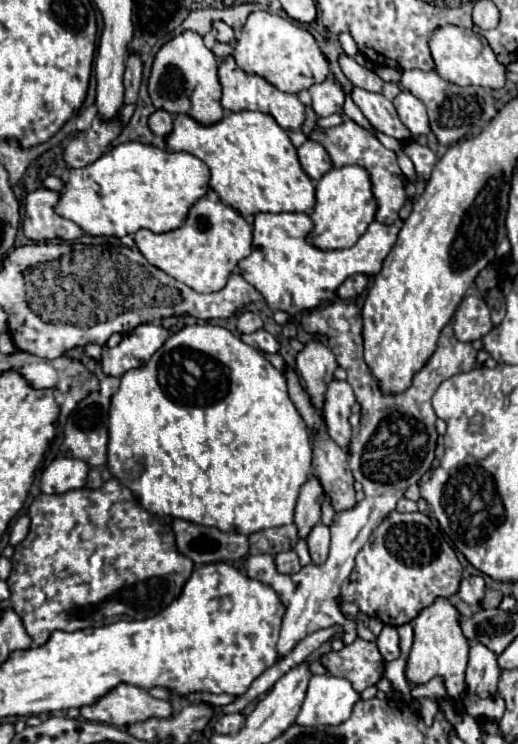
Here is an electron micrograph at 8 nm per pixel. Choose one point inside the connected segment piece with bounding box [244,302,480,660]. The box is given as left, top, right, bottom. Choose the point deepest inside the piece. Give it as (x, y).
(394, 445)

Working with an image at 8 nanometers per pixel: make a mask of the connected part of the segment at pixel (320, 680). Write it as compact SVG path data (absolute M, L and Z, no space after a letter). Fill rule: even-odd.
M312 676L296 722L302 726L336 726L352 716L358 700L360 692L346 678Z

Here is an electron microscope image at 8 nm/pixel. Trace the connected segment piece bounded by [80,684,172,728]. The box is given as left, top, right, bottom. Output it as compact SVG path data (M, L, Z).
M120 684L114 692L108 692L98 704L80 708L80 714L90 722L104 722L118 728L144 722L148 718L170 718L172 706L170 702L156 700L148 694L148 690Z

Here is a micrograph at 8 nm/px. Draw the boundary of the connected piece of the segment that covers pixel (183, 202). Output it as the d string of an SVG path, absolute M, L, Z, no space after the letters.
M126 142L94 164L70 170L66 192L60 194L56 212L76 222L92 236L126 236L140 228L156 234L176 230L190 208L210 192L208 166L188 152L168 152L142 142Z

